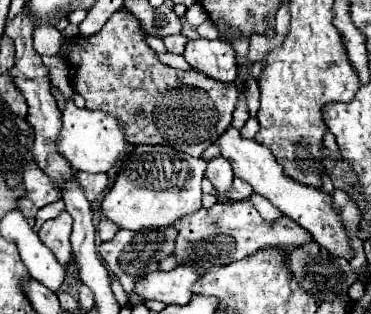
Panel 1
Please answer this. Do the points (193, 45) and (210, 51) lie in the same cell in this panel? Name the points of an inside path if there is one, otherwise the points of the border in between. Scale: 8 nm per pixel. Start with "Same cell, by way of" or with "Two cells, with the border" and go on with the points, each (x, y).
Same cell, by way of (202, 49)

